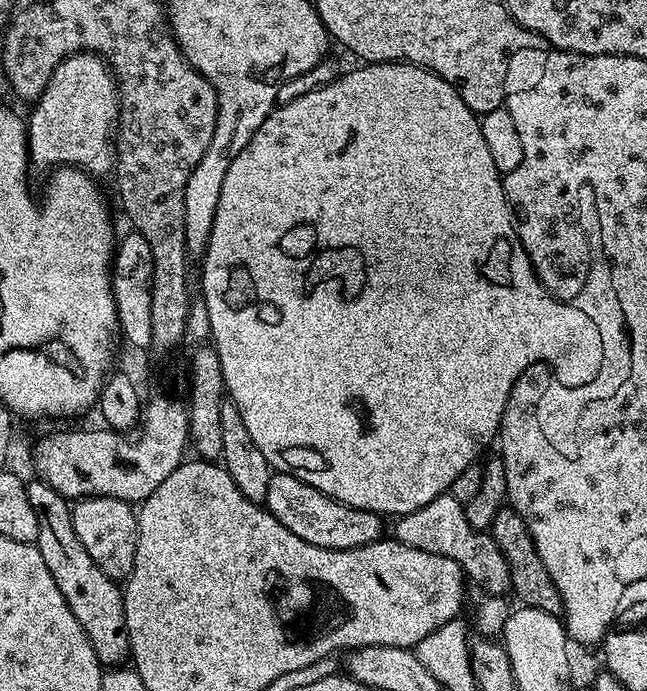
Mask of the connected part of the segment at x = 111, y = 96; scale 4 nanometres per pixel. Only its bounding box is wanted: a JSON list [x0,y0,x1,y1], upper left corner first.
[26,52,120,178]

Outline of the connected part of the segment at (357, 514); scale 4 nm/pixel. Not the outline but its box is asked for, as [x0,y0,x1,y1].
[264,471,386,548]

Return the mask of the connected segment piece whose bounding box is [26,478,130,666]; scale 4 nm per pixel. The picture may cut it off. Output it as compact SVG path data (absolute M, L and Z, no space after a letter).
M39 478L27 481L26 495L38 518L36 549L42 554L50 575L58 585L58 590L62 590L70 610L74 610L78 626L86 630L86 638L90 638L90 646L94 646L94 654L99 658L101 665L123 665L129 659L130 653L128 631L124 628L124 593L121 585L102 574L102 570L94 566L94 558L90 558L82 542L78 542L78 534L74 534L69 497L58 494L58 490L54 490Z

